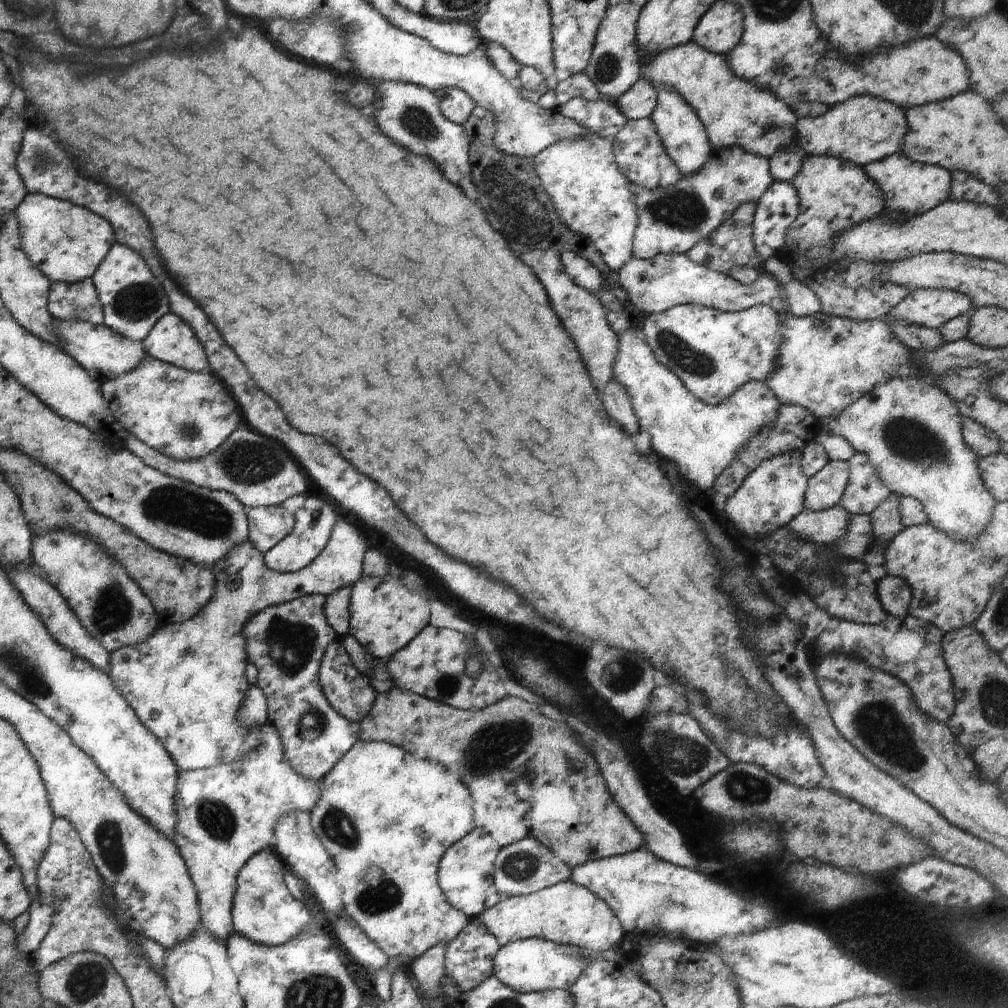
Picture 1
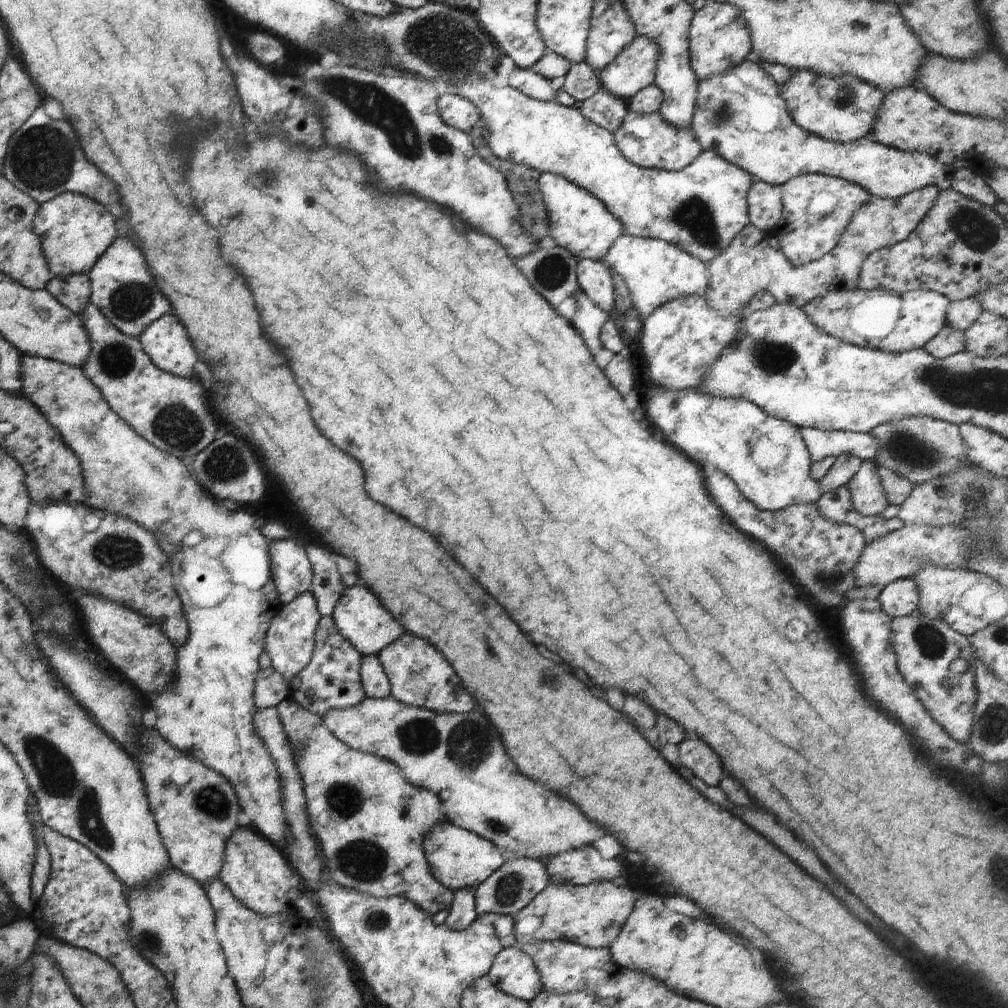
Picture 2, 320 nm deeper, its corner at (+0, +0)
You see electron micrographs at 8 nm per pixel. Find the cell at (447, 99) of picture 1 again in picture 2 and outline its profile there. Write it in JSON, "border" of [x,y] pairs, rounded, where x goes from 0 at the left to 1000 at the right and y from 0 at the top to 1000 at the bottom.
{"border":[[[440,89],[433,101],[436,117],[447,127],[463,132],[476,116],[471,104],[462,97]]]}

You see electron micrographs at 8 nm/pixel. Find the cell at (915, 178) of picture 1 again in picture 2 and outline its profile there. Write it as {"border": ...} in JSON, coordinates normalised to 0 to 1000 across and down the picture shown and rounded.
{"border":[[[739,60],[730,66],[711,72],[690,85],[691,97],[685,119],[685,128],[688,131],[697,150],[707,150],[717,159],[724,161],[749,175],[751,179],[773,187],[788,175],[811,172],[830,176],[852,184],[863,193],[875,197],[892,196],[917,185],[937,189],[943,185],[945,169],[932,163],[931,159],[918,152],[895,150],[868,141],[862,133],[847,140],[837,142],[820,139],[797,129],[783,115],[780,103],[772,92],[770,81],[747,60]]]}

